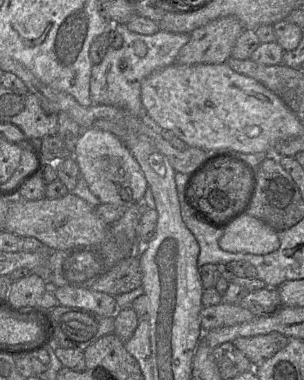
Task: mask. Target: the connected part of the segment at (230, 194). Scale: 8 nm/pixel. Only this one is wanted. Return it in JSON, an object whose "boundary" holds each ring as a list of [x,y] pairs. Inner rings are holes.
{"boundary":[[[220,157],[210,161],[192,180],[189,195],[197,206],[215,223],[227,224],[244,206],[251,187],[249,169],[240,161],[230,157]]]}

